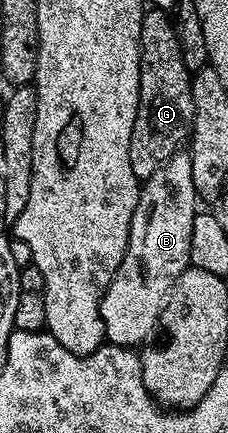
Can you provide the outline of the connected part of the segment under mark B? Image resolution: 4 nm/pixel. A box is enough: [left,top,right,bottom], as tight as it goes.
[101,151,197,347]

